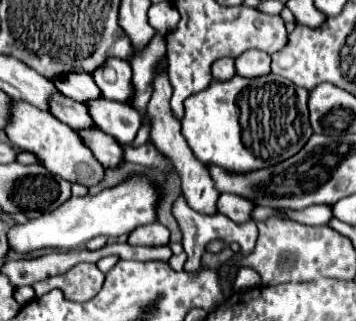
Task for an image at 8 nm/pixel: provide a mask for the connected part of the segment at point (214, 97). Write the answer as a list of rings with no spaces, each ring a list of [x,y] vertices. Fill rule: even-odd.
[[[272,72],[260,78],[242,78],[236,74],[224,82],[212,80],[206,90],[192,94],[184,102],[186,112],[184,118],[180,120],[182,136],[186,138],[194,156],[204,164],[216,162],[226,170],[258,170],[260,166],[272,166],[302,150],[304,142],[308,142],[308,138],[312,136],[306,100],[308,100],[308,90],[294,86],[286,78]]]

